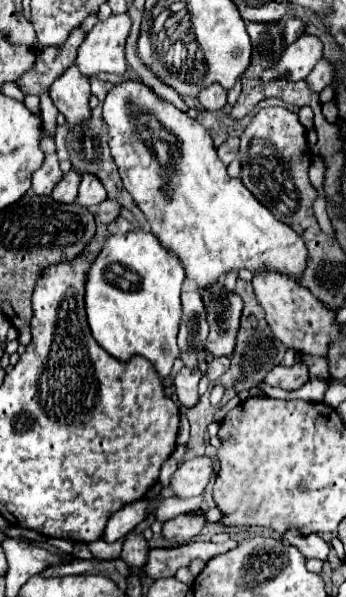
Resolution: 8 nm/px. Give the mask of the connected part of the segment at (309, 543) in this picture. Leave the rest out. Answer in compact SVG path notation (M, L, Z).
M292 530L288 534L284 534L284 542L296 546L306 558L320 558L320 560L326 560L328 552L330 552L330 546L326 544L326 540L318 534L308 534L308 536L302 536L300 532Z

